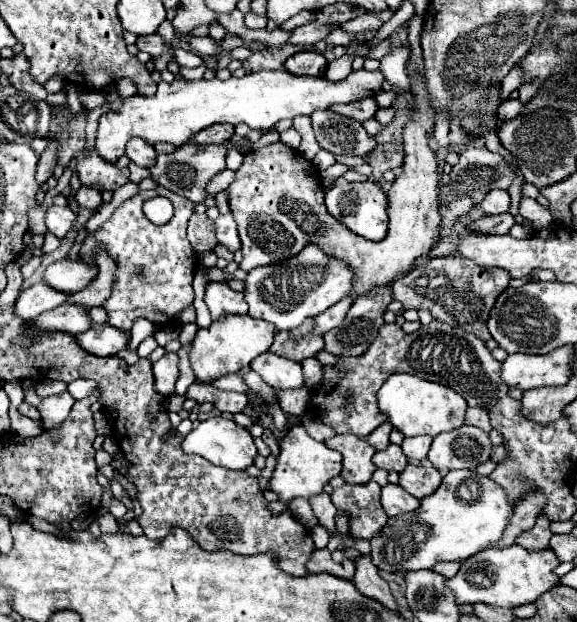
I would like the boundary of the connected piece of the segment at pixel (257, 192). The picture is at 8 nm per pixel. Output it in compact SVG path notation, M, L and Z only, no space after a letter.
M414 71L408 77L410 77L410 93L414 97L414 117L406 123L404 135L402 135L404 137L402 173L396 177L396 181L392 183L392 189L388 191L387 213L390 231L388 231L386 239L378 241L378 243L366 241L366 239L360 239L358 235L350 233L350 229L346 225L338 223L338 219L334 219L324 205L324 189L318 183L316 167L300 151L290 149L284 143L274 143L274 145L260 149L260 153L246 153L242 167L236 171L234 183L230 183L230 187L228 187L232 215L238 223L238 233L242 239L242 247L240 247L242 261L238 263L240 269L244 269L248 273L256 267L276 265L276 263L282 263L282 261L298 255L306 245L320 245L320 249L324 253L338 253L338 259L350 267L350 271L354 273L354 283L352 283L352 291L348 297L358 299L362 295L368 295L374 287L384 287L384 285L390 285L396 279L404 277L408 271L412 271L412 267L416 265L418 259L422 259L424 255L428 255L434 249L434 245L440 239L440 223L442 223L442 217L438 213L440 177L438 177L436 155L428 147L428 139L434 133L436 119L434 119L434 113L428 109L428 91L426 91L426 85L420 81L420 73Z

